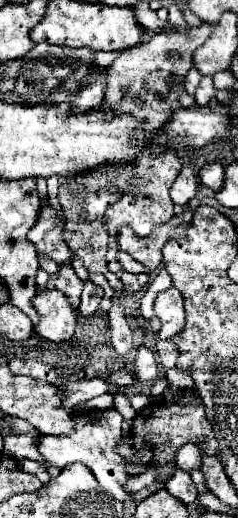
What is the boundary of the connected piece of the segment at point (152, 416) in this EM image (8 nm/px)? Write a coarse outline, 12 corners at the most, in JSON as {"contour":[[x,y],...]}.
{"contour":[[158,402],[132,420],[130,476],[176,470],[176,452],[192,442],[218,456],[218,440],[194,402]]}

